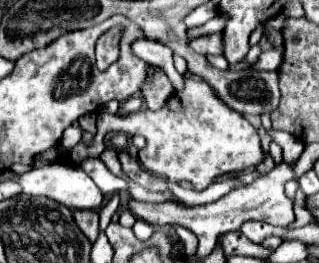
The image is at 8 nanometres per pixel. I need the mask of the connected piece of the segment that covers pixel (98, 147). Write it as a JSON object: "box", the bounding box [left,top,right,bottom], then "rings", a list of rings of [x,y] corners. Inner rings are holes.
{"box":[68,78,264,192],"rings":[[[184,78],[184,88],[174,92],[156,112],[140,110],[124,118],[99,112],[96,125],[97,134],[92,142],[80,142],[68,150],[72,164],[80,164],[86,158],[98,158],[106,148],[104,137],[108,132],[142,134],[146,138],[146,148],[138,154],[142,166],[170,182],[190,182],[196,192],[208,188],[218,174],[236,174],[264,162],[264,150],[254,126],[242,114],[230,110],[210,84],[194,78]]]}

